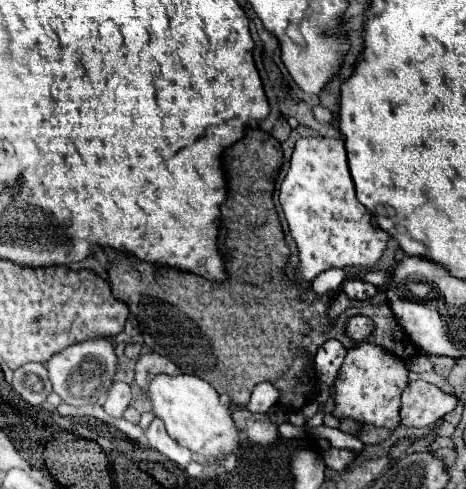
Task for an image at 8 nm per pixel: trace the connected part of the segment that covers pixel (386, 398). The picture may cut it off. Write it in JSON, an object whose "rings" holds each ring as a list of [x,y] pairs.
{"rings":[[[351,316],[345,334],[353,342],[363,342],[357,344],[355,348],[347,350],[347,356],[343,360],[343,366],[339,370],[339,376],[335,380],[335,418],[353,418],[363,424],[371,426],[385,426],[385,428],[397,428],[401,424],[401,392],[409,384],[407,378],[407,366],[393,356],[391,352],[383,350],[381,346],[369,342],[371,330],[373,330],[373,320],[369,316]]]}

